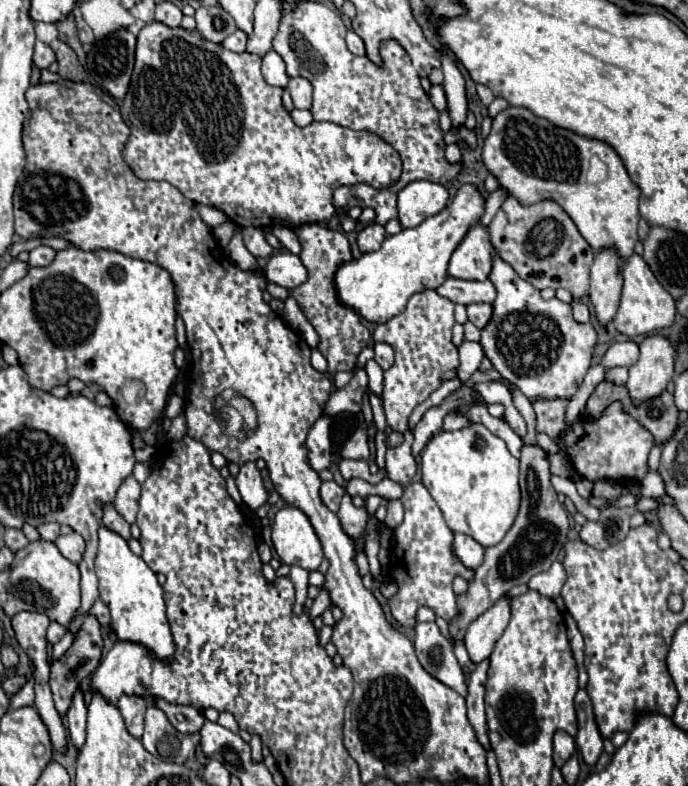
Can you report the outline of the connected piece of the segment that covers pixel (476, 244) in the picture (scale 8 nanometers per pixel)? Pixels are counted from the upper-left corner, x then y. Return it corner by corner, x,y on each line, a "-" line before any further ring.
473,225
449,261
449,275
457,279
485,281
491,271
489,231
483,225

